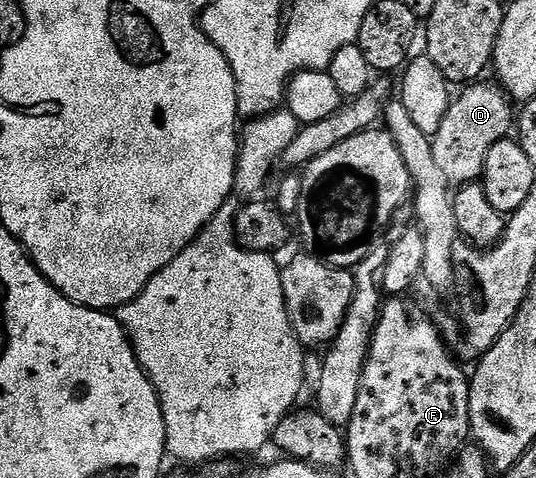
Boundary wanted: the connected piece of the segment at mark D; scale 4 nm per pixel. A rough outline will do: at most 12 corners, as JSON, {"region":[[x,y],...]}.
{"region":[[494,83],[452,99],[431,142],[451,186],[476,183],[513,128]]}

